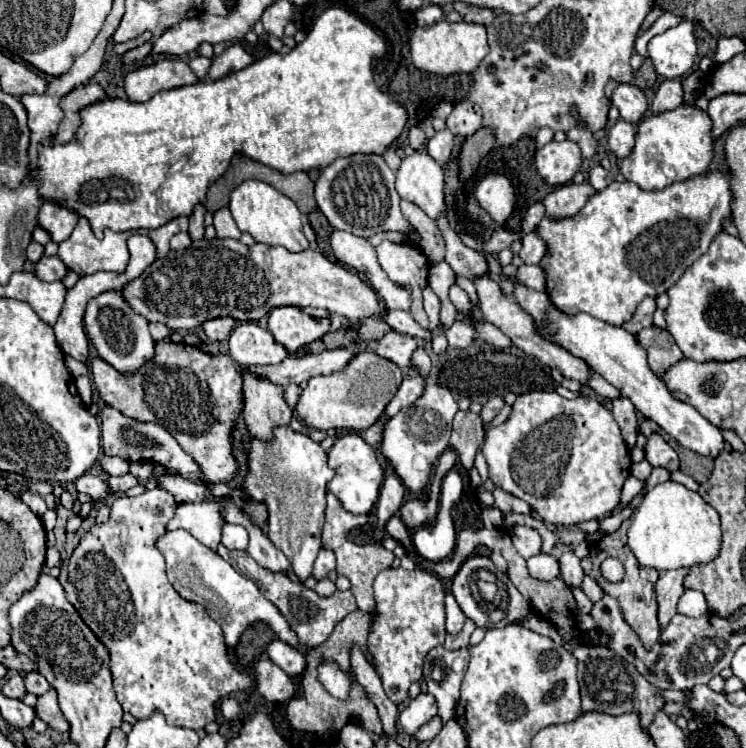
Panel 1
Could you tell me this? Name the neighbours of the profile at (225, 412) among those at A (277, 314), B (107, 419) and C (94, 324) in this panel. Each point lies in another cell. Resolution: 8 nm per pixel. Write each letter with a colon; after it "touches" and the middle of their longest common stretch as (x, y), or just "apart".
A: apart
B: touches (181, 447)
C: touches (126, 372)

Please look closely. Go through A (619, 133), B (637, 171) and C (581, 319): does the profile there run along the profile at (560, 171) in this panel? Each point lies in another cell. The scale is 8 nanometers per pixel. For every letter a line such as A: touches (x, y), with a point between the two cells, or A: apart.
A: apart
B: apart
C: apart

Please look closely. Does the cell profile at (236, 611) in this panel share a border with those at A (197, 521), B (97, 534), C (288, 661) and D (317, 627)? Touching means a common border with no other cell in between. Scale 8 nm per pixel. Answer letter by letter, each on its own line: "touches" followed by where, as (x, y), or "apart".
A: touches (193, 537)
B: touches (187, 599)
C: touches (291, 645)
D: touches (265, 597)

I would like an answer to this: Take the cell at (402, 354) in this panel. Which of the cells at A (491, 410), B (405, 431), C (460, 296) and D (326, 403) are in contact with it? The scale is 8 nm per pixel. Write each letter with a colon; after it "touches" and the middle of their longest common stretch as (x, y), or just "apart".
A: apart
B: apart
C: apart
D: touches (389, 361)

